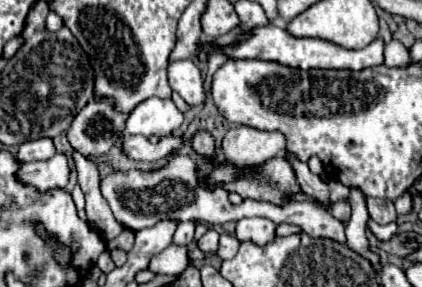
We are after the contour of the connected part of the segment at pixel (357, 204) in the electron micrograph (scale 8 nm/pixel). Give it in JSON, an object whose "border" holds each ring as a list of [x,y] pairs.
{"border":[[[352,188],[350,190],[350,206],[352,206],[352,218],[346,224],[346,244],[352,250],[356,250],[358,254],[366,256],[372,262],[372,266],[378,270],[380,258],[368,250],[368,240],[364,234],[366,232],[366,220],[370,218],[368,210],[366,210],[366,194],[362,194],[358,188]]]}

